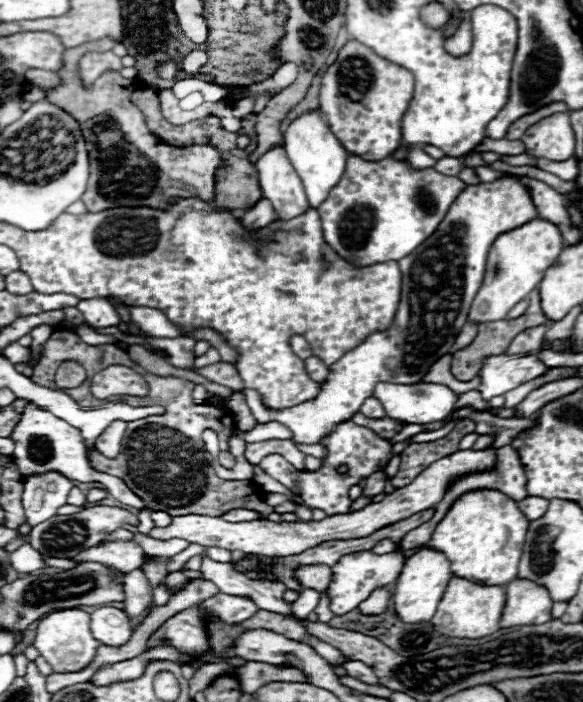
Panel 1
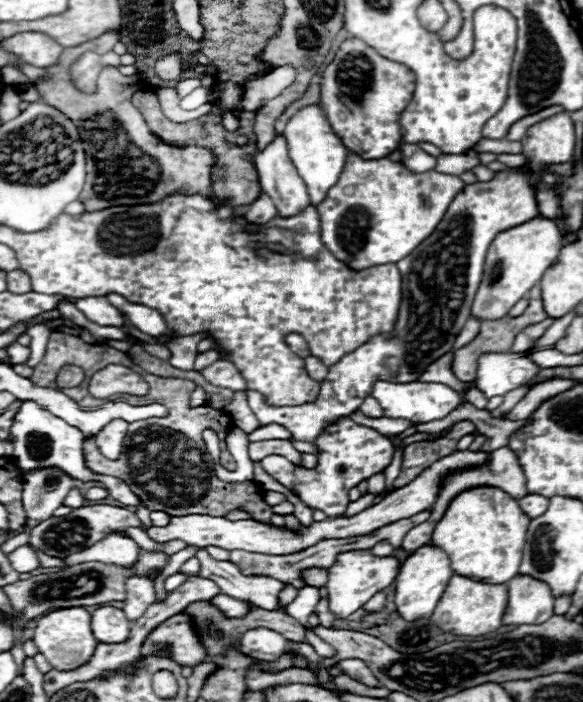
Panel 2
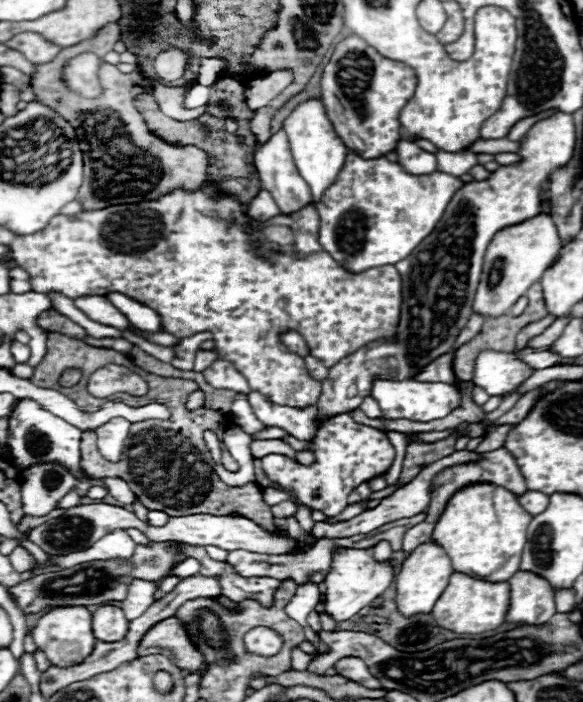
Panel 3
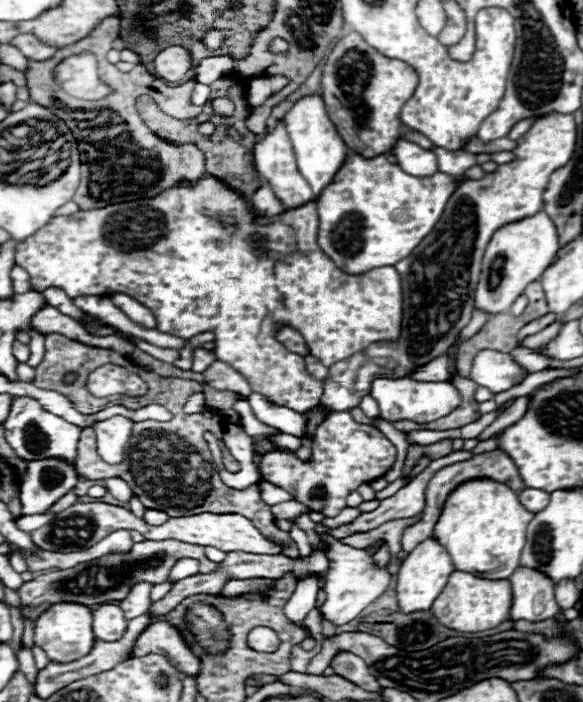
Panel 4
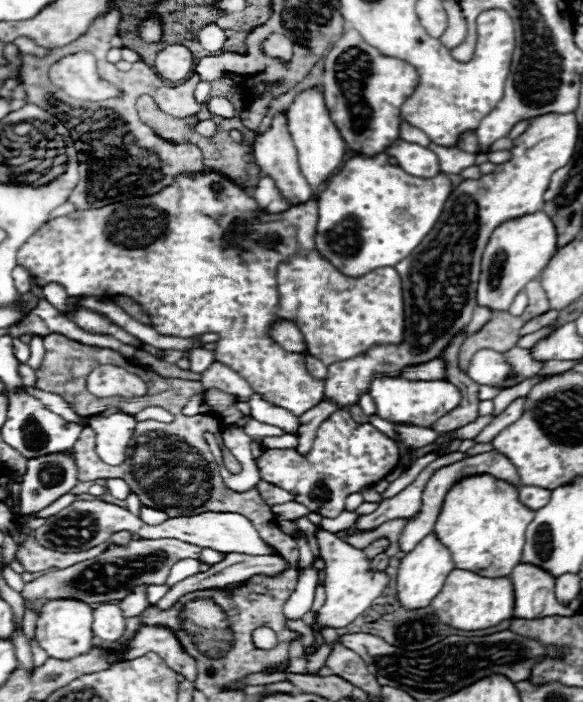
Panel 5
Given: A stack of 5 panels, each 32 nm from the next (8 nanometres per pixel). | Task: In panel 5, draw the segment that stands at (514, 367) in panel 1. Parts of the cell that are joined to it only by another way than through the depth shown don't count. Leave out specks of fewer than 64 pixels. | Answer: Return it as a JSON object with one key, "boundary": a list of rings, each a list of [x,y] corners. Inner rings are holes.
{"boundary":[[[476,352],[470,360],[468,376],[478,382],[480,386],[492,386],[502,388],[506,378],[512,374],[512,366],[506,362],[506,356],[500,352]]]}

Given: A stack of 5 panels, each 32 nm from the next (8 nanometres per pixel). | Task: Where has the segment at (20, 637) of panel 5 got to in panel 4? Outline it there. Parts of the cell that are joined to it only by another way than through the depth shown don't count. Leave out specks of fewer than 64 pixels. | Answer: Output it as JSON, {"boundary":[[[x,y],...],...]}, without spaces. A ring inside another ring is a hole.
{"boundary":[[[22,648],[20,654],[18,654],[18,662],[20,662],[20,670],[26,672],[28,680],[36,680],[36,664],[34,664],[34,658],[32,658],[32,652]]]}

